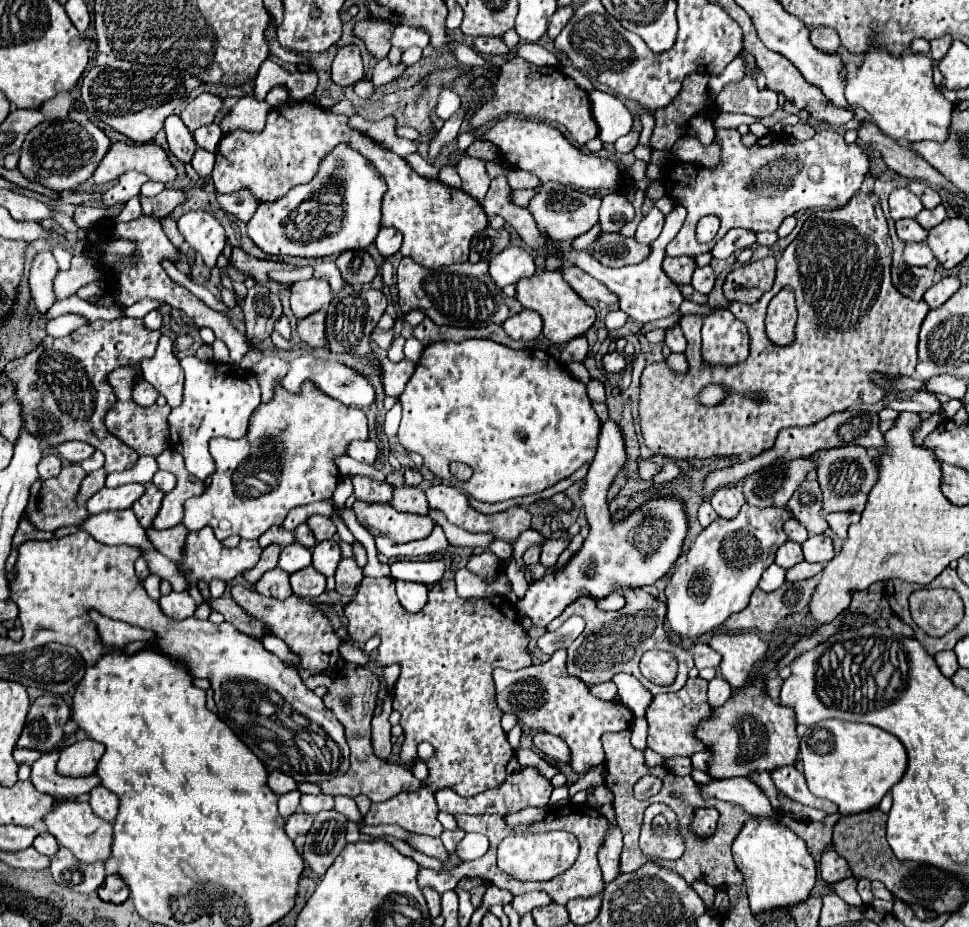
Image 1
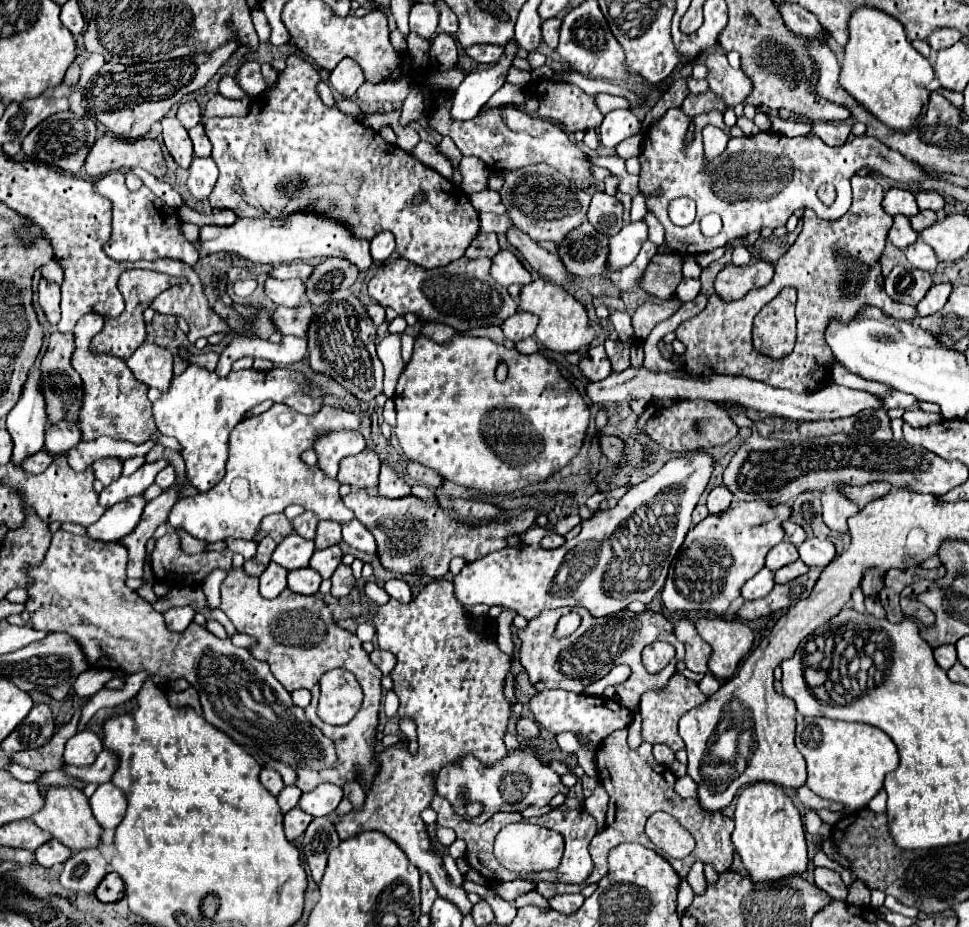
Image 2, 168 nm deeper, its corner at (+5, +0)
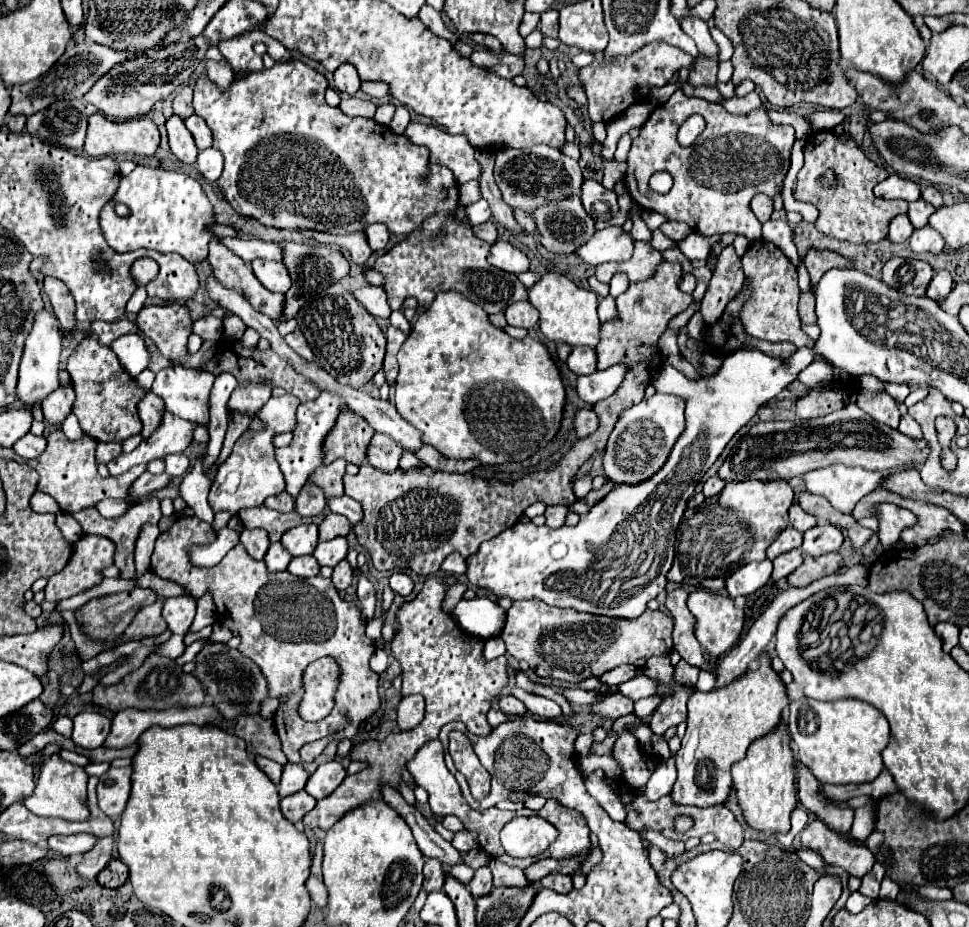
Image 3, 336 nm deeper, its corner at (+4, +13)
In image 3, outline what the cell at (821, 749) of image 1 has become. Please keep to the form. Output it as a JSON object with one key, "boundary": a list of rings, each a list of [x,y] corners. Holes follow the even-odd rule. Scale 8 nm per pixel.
{"boundary":[[[798,698],[790,702],[788,730],[798,746],[798,760],[810,768],[820,784],[864,784],[884,770],[880,752],[890,740],[890,726],[886,716],[868,702],[856,698],[832,702]]]}

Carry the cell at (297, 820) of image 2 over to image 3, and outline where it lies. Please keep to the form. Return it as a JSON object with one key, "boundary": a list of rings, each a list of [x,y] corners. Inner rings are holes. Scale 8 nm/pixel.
{"boundary":[[[300,790],[298,794],[290,794],[288,798],[282,798],[280,808],[282,808],[282,814],[290,822],[298,822],[314,808],[314,804],[316,804],[316,800],[312,796],[308,796],[304,790]]]}

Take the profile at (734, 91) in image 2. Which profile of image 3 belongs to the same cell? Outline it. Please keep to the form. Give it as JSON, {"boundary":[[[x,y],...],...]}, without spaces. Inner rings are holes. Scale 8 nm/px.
{"boundary":[[[686,16],[686,18],[680,20],[680,26],[696,42],[700,54],[716,58],[718,46],[714,44],[714,40],[710,36],[710,30],[708,30],[708,24],[702,18],[698,18],[698,16]]]}

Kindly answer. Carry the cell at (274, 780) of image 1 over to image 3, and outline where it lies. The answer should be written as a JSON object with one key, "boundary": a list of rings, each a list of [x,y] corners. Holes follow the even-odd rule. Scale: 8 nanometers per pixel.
{"boundary":[[[256,756],[256,764],[258,764],[258,768],[260,768],[274,784],[280,782],[282,766],[280,766],[278,762],[274,762],[274,760],[270,760],[270,758],[264,758],[264,756]]]}

